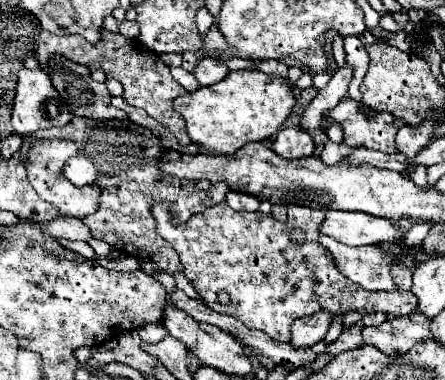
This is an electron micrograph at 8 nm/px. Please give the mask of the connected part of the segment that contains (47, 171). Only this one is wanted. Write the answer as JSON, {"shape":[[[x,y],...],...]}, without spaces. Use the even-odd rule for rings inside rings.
{"shape":[[[51,140],[51,142],[37,142],[27,160],[27,178],[31,180],[33,188],[37,194],[53,204],[61,216],[75,216],[83,218],[87,214],[93,214],[97,210],[97,200],[99,200],[99,188],[97,186],[75,186],[63,176],[63,164],[65,158],[71,158],[77,154],[77,148],[69,140]]]}

